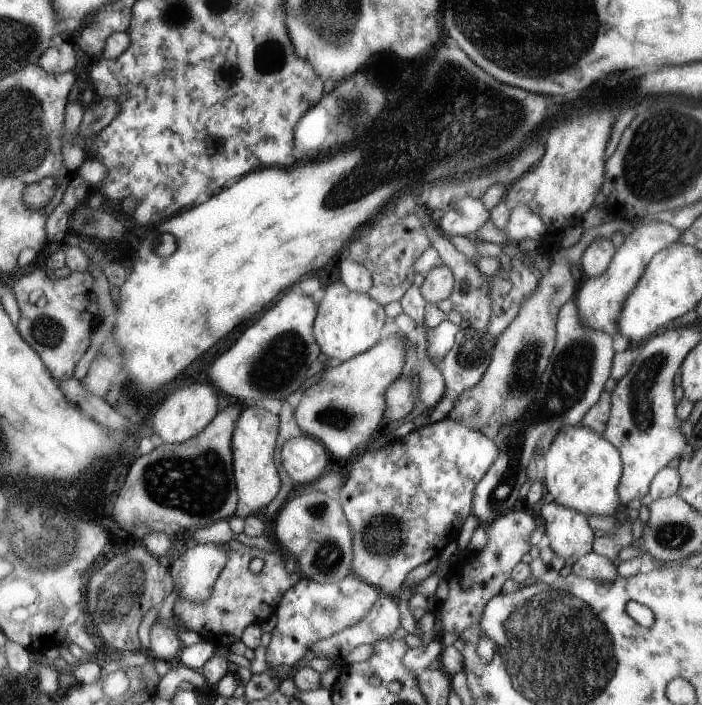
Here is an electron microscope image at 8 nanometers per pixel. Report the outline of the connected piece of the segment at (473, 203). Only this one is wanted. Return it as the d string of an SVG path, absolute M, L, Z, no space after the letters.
M464 196L456 206L446 211L439 226L448 238L455 235L468 237L491 218L490 213L480 198Z

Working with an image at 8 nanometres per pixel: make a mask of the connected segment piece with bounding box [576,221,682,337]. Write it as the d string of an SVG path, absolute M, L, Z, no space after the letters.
M666 222L642 223L634 226L634 231L625 237L623 244L615 249L608 268L600 276L590 277L582 284L576 296L576 306L580 310L580 321L588 328L607 333L612 337L618 333L618 318L626 296L632 292L634 284L640 280L648 262L656 255L656 252L664 250L665 247L679 242L682 230Z

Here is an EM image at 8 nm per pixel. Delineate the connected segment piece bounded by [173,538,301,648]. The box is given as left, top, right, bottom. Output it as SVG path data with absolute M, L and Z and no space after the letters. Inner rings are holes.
M232 538L224 546L228 548L228 564L216 578L212 594L204 602L192 602L183 597L177 599L173 614L181 629L197 632L202 639L220 648L230 647L240 641L248 626L252 624L261 626L274 616L282 596L301 580L298 570L295 572L286 570L286 557L280 552L250 548L238 542L236 538ZM255 558L264 560L264 568L258 574L253 574L249 568L250 562Z

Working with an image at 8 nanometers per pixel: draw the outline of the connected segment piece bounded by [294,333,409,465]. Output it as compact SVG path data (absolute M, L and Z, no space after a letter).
M398 333L380 336L369 350L342 361L336 368L326 368L320 381L295 400L294 418L298 426L305 435L315 437L327 448L337 465L344 464L359 444L369 443L378 426L384 426L386 390L400 378L406 362L408 339Z

